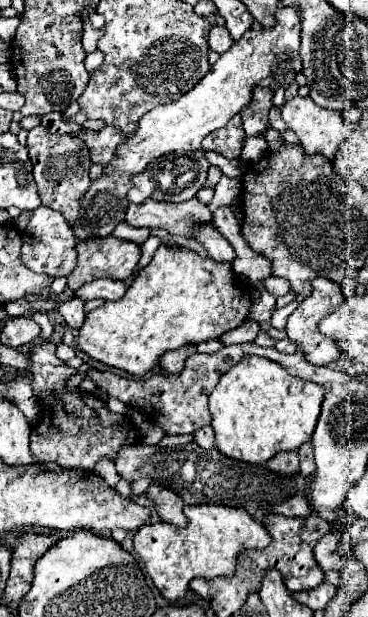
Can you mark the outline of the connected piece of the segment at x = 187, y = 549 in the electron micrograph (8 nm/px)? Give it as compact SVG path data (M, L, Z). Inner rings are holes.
M196 505L186 507L186 515L190 523L184 529L162 521L150 527L142 525L134 535L136 553L144 559L156 589L168 601L182 599L194 577L232 577L236 571L236 559L244 549L266 549L270 545L266 527L242 507Z

